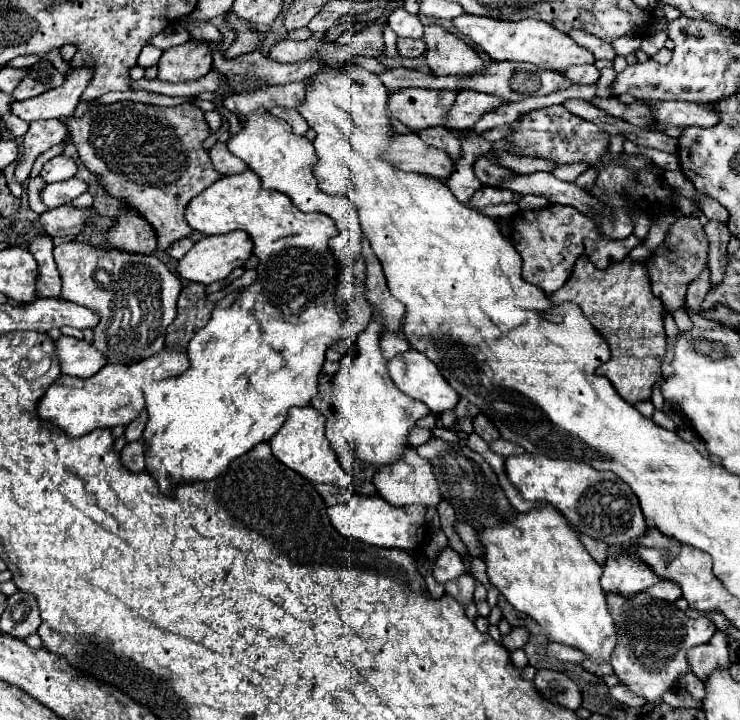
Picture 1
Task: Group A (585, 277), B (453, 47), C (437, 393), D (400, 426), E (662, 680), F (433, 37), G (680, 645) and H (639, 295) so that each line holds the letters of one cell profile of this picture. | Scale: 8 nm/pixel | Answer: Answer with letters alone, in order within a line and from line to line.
A H
B F
C
D
E G

